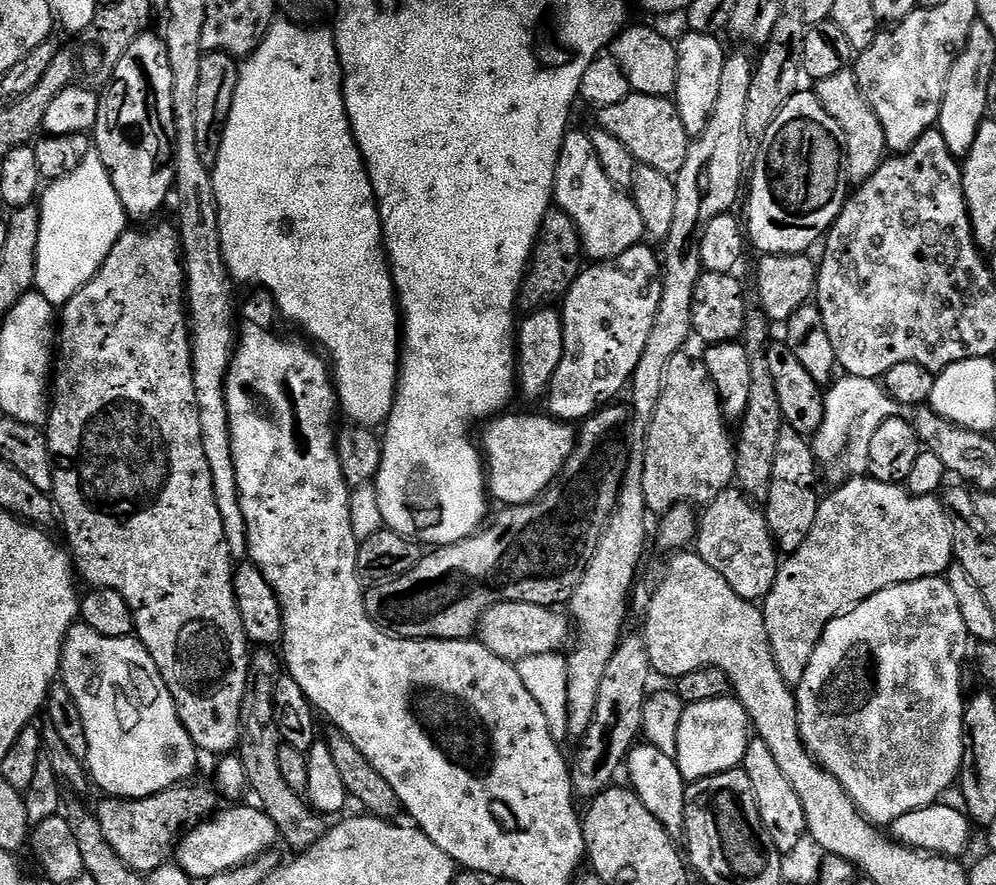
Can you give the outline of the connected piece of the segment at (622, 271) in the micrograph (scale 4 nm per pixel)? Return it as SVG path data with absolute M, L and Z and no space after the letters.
M647 243L636 244L630 250L618 254L613 260L602 260L593 263L592 268L585 267L576 281L568 287L562 301L564 318L564 349L562 362L548 387L547 415L555 416L565 422L583 422L596 415L601 408L613 403L620 391L629 387L638 358L646 350L646 341L650 339L650 329L654 318L658 318L658 302L662 302L664 281L662 279L662 260Z

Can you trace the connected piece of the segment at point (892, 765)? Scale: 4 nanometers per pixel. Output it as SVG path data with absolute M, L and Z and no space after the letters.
M931 576L914 582L906 582L898 586L890 586L886 590L878 590L861 604L855 604L848 611L835 616L826 626L810 662L806 666L806 674L795 685L796 709L798 710L798 726L800 736L808 748L808 753L815 758L844 788L844 792L856 803L856 809L877 826L891 826L902 814L910 814L910 810L925 808L937 803L948 787L957 783L964 753L964 659L969 659L970 637L966 630L966 622L962 622L962 613L958 611L958 601L954 599L954 590L950 590L947 579Z

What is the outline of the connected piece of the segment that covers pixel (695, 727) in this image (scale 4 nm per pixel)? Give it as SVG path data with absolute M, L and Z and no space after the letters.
M736 697L689 704L684 709L678 728L676 765L687 783L728 772L743 763L749 739L748 712Z

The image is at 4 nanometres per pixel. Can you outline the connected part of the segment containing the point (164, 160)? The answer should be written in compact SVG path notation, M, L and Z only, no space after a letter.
M142 34L130 46L130 50L126 50L122 55L121 61L118 62L115 70L112 72L112 77L107 81L106 87L108 89L102 92L100 96L100 109L98 110L98 122L94 129L94 151L102 158L102 162L106 166L106 170L110 174L110 182L114 182L114 190L118 190L118 198L124 207L125 217L132 222L148 222L160 212L160 207L164 203L169 203L170 193L174 188L174 181L176 178L176 165L174 163L176 158L176 119L174 118L174 106L172 105L172 91L174 90L174 74L170 70L170 58L168 51L164 45L163 39L159 35L148 36L149 34Z

